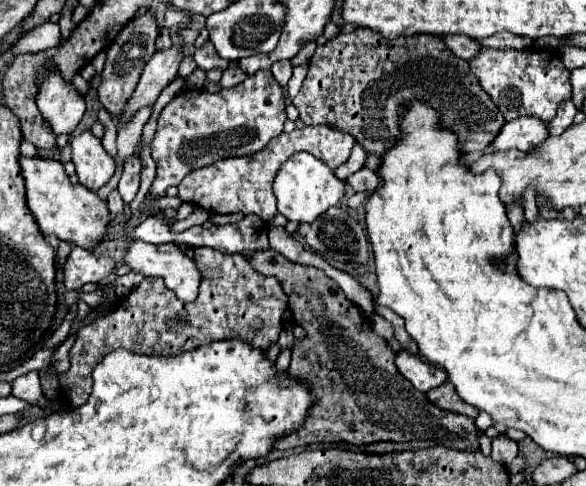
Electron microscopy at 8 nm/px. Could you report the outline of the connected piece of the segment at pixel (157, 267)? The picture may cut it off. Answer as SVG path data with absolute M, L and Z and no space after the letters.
M133 242L125 250L125 264L129 264L135 272L141 272L143 276L159 276L165 280L165 286L177 294L183 302L193 302L197 298L197 290L201 284L201 272L193 258L185 254L185 248L177 244L149 244L149 242Z

